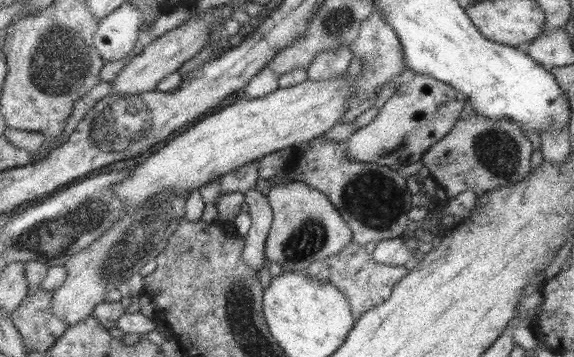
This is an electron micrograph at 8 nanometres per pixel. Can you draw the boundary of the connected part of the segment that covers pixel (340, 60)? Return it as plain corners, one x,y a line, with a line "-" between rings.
343,45
339,49
323,51
317,53
312,63
306,69
308,81
317,82
333,80
343,76
347,72
347,67
351,61
352,55
349,46

